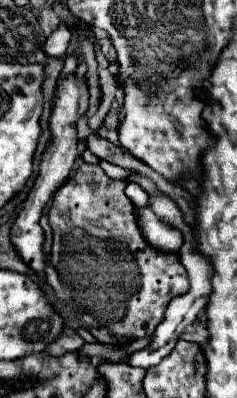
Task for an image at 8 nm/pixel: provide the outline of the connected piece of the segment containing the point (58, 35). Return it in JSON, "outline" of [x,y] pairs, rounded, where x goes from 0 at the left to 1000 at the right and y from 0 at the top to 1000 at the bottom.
{"outline":[[[249,60],[215,90],[198,90],[190,101],[190,131],[207,141],[241,141],[241,146],[266,146],[274,131],[283,131],[283,116],[291,116],[291,101],[300,101],[300,75],[291,65],[274,60]]]}

